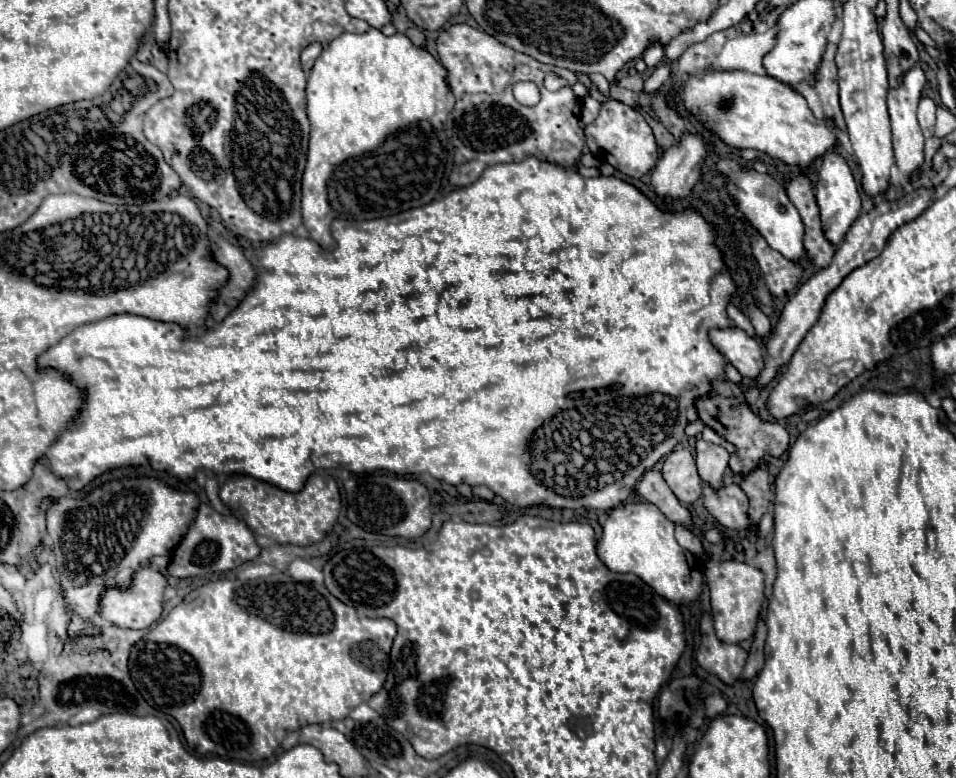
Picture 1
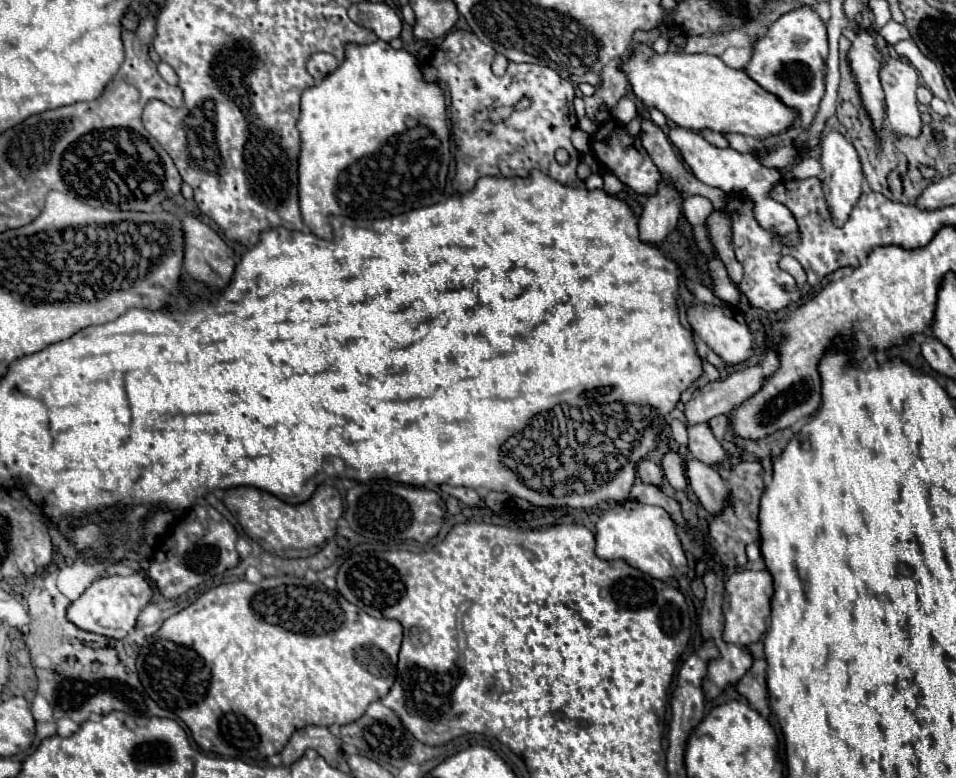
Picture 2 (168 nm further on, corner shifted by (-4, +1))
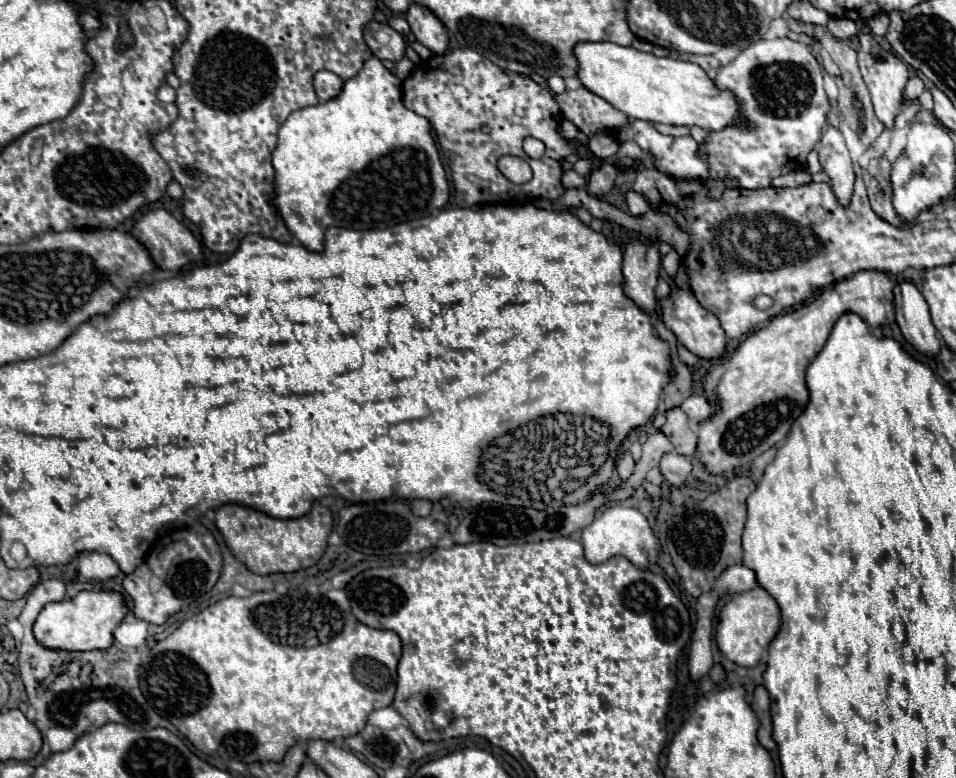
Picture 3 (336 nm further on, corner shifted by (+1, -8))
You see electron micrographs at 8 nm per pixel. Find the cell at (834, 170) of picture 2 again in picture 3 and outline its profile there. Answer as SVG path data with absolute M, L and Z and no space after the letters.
M828 126L816 144L816 152L820 154L820 164L830 176L830 186L834 188L840 204L848 204L854 186L854 164L842 132L834 126Z

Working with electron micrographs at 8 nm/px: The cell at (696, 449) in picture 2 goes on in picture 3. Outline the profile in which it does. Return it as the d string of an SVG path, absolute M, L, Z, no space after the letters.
M672 408L666 412L666 424L660 432L672 442L674 450L682 456L694 456L696 452L696 432L690 426L688 416L680 408Z

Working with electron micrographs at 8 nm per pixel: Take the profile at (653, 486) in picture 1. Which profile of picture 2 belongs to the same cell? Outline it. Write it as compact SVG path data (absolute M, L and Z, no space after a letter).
M643 459L643 461L637 465L637 475L641 477L643 483L651 483L651 485L663 489L663 469L661 469L655 461Z

